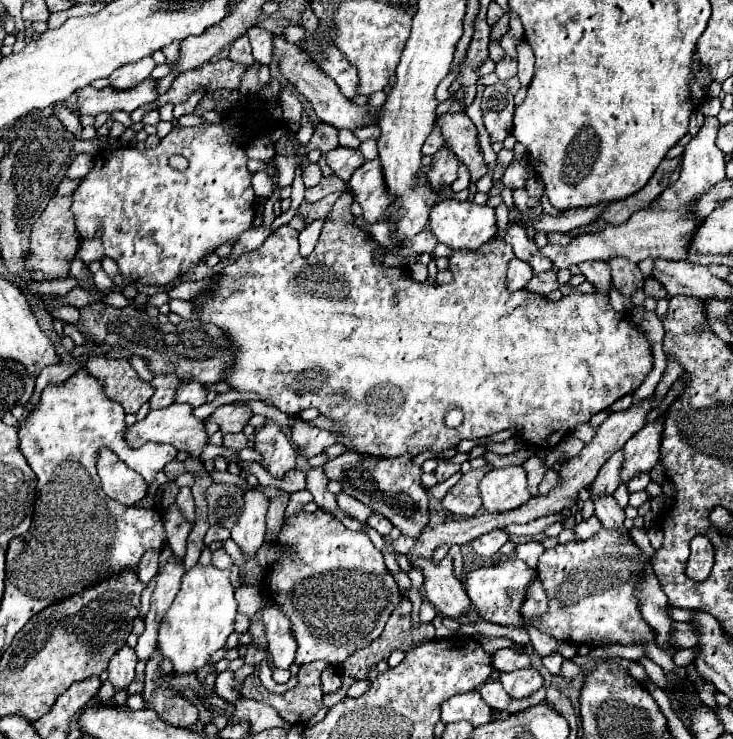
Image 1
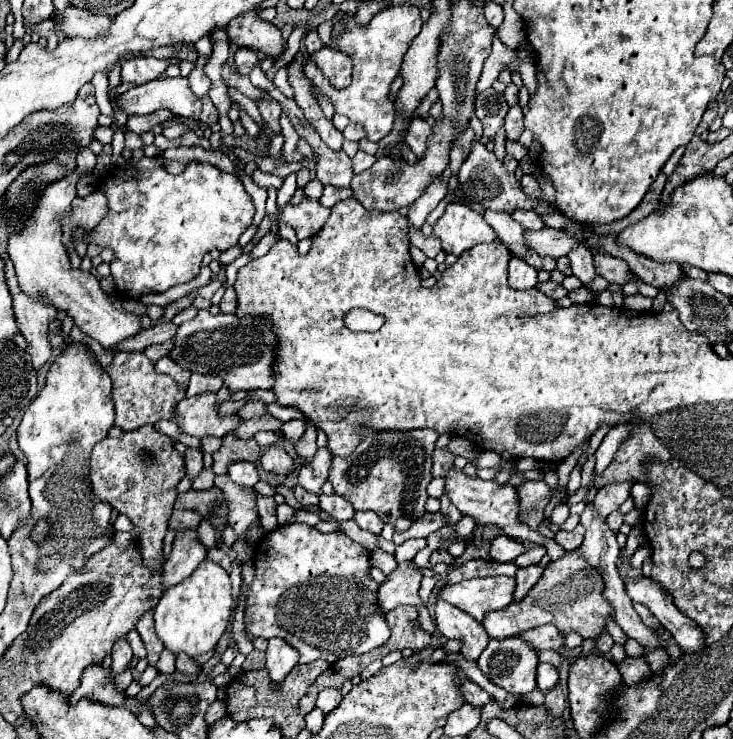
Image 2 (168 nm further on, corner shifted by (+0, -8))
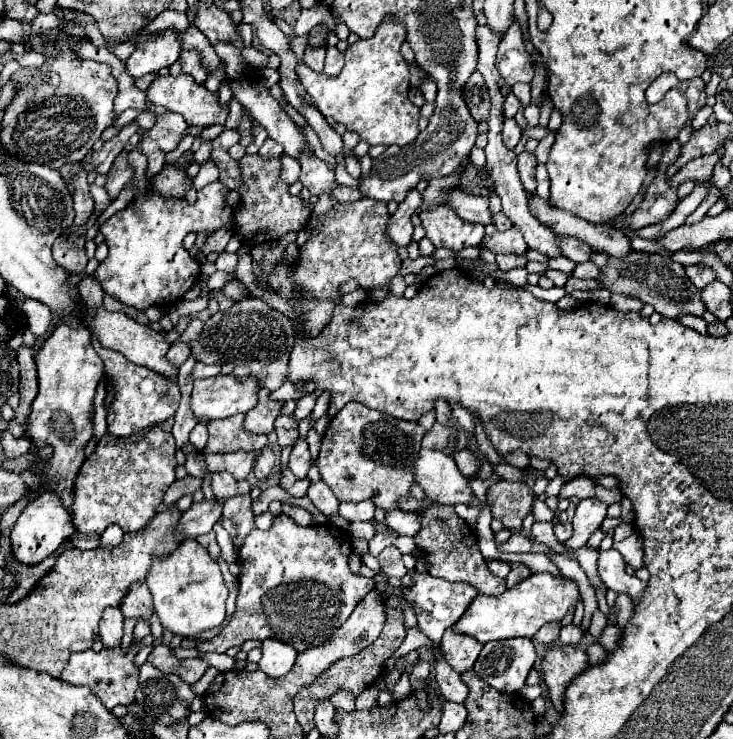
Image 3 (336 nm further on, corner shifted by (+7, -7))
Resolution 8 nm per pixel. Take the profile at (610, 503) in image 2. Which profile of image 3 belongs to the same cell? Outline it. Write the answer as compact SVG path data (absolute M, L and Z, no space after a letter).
M584 499L578 503L574 521L572 521L572 537L564 543L568 549L580 549L586 545L588 537L602 525L606 519L606 505L598 499Z

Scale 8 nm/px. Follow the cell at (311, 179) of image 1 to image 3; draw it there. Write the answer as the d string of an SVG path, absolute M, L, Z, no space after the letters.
M286 155L280 157L282 161L282 167L280 167L280 179L286 183L286 185L292 185L298 181L298 175L300 175L300 163L296 159L288 159Z

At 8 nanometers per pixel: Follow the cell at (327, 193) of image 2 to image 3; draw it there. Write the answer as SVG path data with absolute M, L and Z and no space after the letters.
M336 187L334 191L334 197L340 201L340 203L354 203L354 201L360 201L362 199L362 193L358 187Z

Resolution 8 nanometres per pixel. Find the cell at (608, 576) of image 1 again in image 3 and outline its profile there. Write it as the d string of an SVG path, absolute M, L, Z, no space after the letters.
M534 573L498 597L488 597L488 595L476 597L472 605L464 611L460 621L454 623L452 629L456 633L474 637L482 645L488 641L508 639L508 637L532 639L544 623L562 621L562 617L576 607L578 599L580 599L578 585L572 579L552 577L550 573Z

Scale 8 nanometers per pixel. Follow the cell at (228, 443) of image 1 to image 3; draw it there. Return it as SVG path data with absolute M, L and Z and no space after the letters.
M244 415L208 423L208 445L202 453L232 453L232 451L262 451L268 443L266 435L248 433L244 429Z

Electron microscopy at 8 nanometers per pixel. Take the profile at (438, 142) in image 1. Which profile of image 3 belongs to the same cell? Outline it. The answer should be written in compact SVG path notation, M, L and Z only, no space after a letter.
M384 19L372 39L360 39L346 49L346 63L340 75L324 77L306 65L300 65L300 83L316 101L316 107L324 117L332 117L336 123L346 125L346 129L356 131L366 143L404 147L420 133L420 107L408 99L410 71L400 55L405 40L404 24L396 23L396 19Z

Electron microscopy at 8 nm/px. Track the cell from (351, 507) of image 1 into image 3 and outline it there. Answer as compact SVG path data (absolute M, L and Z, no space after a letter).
M318 481L318 483L312 483L308 487L308 499L316 505L318 511L322 511L326 517L330 515L336 515L338 513L338 505L340 501L336 499L336 495L328 489L328 485L324 481Z

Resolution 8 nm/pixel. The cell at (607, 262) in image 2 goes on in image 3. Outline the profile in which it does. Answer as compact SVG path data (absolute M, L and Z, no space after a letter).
M562 237L560 239L560 251L564 257L572 259L574 263L584 263L590 259L590 253L592 249L588 247L588 243L580 241L580 239L574 239L574 237Z

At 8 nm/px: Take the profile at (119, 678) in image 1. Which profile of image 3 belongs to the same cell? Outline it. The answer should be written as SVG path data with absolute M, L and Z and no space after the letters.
M106 607L102 611L100 637L102 637L104 647L118 647L120 645L122 625L124 625L124 615L118 607Z

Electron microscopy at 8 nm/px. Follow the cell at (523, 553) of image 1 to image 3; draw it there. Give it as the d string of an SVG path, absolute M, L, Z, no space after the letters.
M432 503L430 507L418 509L418 517L422 527L414 535L414 543L416 547L422 549L424 557L430 563L430 569L428 569L430 575L446 579L450 583L468 583L482 595L500 595L506 591L506 583L488 571L486 561L476 545L476 535L466 525L466 521L454 513L452 505Z

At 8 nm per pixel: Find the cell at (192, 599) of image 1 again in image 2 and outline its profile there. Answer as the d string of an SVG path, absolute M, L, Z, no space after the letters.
M203 560L197 570L187 580L183 580L183 584L163 592L159 604L155 606L157 636L173 654L185 652L189 656L199 656L215 650L215 644L229 624L231 606L233 594L229 574L219 564Z

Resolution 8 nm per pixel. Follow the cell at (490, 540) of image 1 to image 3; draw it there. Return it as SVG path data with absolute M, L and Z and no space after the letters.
M514 531L512 537L500 549L506 553L530 553L532 551L532 539L520 531Z

